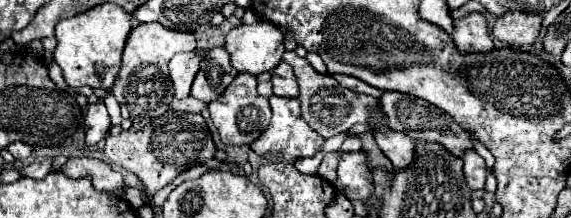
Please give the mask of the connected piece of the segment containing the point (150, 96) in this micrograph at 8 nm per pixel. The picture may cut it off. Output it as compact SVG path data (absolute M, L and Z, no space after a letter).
M159 23L135 25L129 31L129 37L123 49L121 71L115 79L115 85L111 87L111 93L121 105L123 119L141 123L141 121L149 121L153 117L163 115L169 109L169 103L173 99L167 63L179 51L193 51L193 49L195 49L195 37L191 33L163 29Z

